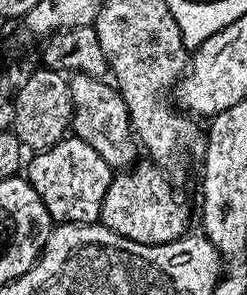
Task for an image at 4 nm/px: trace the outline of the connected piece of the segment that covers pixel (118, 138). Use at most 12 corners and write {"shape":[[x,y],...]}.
{"shape":[[68,79],[75,138],[113,169],[137,162],[126,101],[111,82]]}

